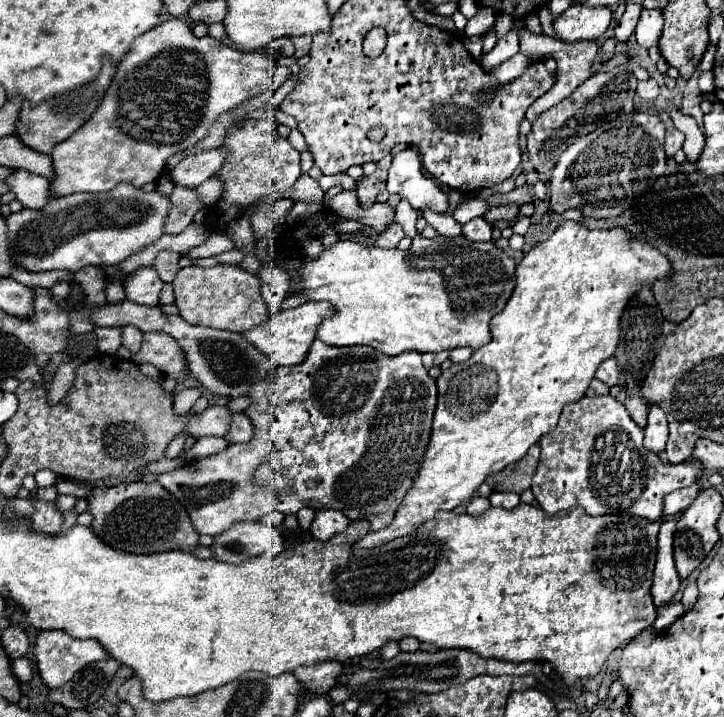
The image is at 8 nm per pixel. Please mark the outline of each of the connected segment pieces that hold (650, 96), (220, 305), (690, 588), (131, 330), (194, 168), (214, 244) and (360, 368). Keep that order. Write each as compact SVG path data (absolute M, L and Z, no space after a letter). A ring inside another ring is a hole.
M648 79L648 81L638 83L636 93L638 93L642 99L646 99L646 101L654 101L654 99L660 95L660 85L656 83L656 79Z
M218 264L201 268L191 265L178 271L172 285L180 315L192 325L244 333L268 319L266 301L262 297L262 281L240 266Z
M692 583L692 585L686 585L684 587L684 593L682 593L682 605L684 605L684 611L690 611L694 607L698 599L698 587Z
M126 325L124 327L124 331L122 331L122 345L128 347L134 355L140 351L142 339L144 339L144 333L138 327L134 327L134 325Z
M212 149L212 151L204 151L204 153L186 157L182 163L176 165L176 169L170 169L168 175L174 181L174 185L196 189L206 179L210 179L224 161L226 161L226 151Z
M210 233L210 237L208 237L202 245L198 245L198 247L182 253L182 257L188 257L188 259L214 257L214 255L224 253L224 251L230 251L230 249L234 249L234 247L236 247L236 245L234 245L234 241L232 241L228 235L224 235L224 233Z
M314 341L302 365L278 367L266 381L252 385L248 397L254 403L246 409L246 415L254 425L254 437L248 443L229 444L216 455L160 473L158 483L186 507L200 535L216 537L238 521L260 521L274 509L296 515L302 507L338 509L350 521L370 519L372 529L380 531L392 523L398 505L418 475L432 433L436 395L436 381L424 369L420 353L386 357L366 347L338 349ZM262 463L270 463L274 469L274 481L268 489L252 483L252 475Z

